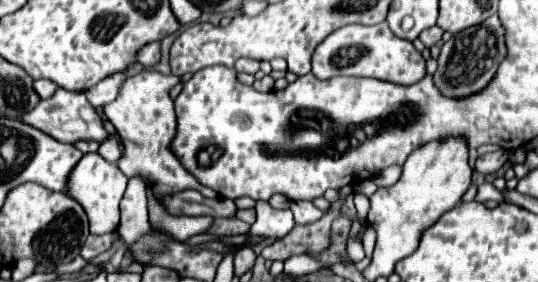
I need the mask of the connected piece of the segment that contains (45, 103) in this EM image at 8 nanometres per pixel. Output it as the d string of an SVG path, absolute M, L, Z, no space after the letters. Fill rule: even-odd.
M57 88L51 98L41 100L33 110L23 114L19 120L23 124L29 124L29 126L49 134L51 138L55 138L59 142L69 142L69 144L83 140L83 138L91 138L91 140L99 142L107 134L103 124L101 124L101 118L97 116L95 108L87 102L85 94L83 92L69 92L65 88Z

